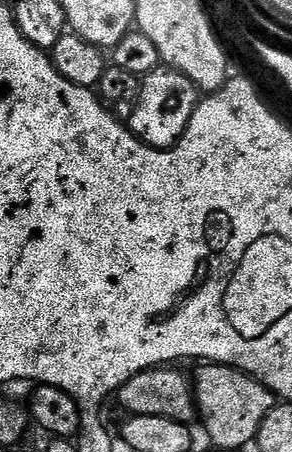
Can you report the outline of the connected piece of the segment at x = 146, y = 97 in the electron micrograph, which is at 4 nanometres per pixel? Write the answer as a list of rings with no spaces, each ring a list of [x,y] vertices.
[[[158,67],[145,74],[140,85],[138,99],[129,114],[128,128],[135,137],[151,149],[169,149],[178,144],[194,114],[194,106],[200,100],[199,90],[193,81],[169,67]]]

